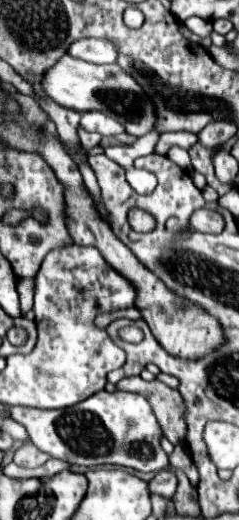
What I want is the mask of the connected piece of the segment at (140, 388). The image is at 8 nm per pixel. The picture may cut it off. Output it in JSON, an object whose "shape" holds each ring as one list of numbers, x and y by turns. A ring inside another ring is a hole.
{"shape":[[138,375,118,381,118,389,146,395,148,401,152,403,152,409,158,417,158,423,160,423,166,439,172,445,184,445,184,435,186,435,184,407,182,407,182,397,176,389,170,389,156,379,144,381]]}

